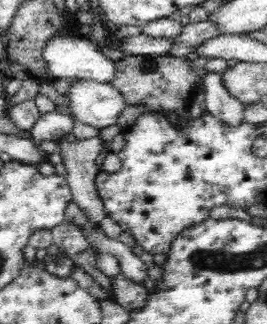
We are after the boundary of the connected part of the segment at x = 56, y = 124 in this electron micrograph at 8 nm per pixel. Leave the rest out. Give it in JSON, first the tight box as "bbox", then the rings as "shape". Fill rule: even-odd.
{"bbox":[30,110,74,143],"shape":[[[54,110],[42,113],[33,124],[30,132],[36,143],[43,140],[57,142],[59,138],[70,133],[74,127],[71,116]]]}

